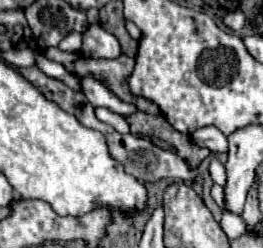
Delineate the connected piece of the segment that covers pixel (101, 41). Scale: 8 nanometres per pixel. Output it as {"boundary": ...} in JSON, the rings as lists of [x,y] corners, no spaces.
{"boundary":[[[90,25],[84,33],[84,43],[80,53],[90,59],[116,59],[120,57],[122,49],[112,33],[104,31],[100,25]]]}

